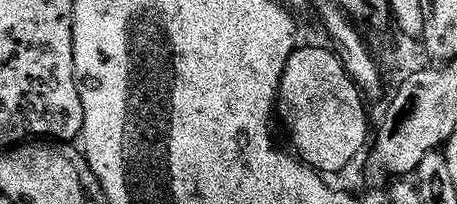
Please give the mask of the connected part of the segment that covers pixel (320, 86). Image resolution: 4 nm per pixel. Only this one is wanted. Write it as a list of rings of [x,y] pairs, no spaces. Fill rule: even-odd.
[[[301,45],[294,50],[283,69],[275,111],[279,119],[285,122],[286,129],[289,130],[289,139],[293,142],[292,150],[296,158],[322,176],[330,177],[329,175],[337,175],[340,171],[347,170],[356,161],[357,154],[361,150],[362,152],[366,150],[371,139],[371,127],[369,131],[369,115],[365,112],[367,103],[361,90],[353,84],[352,77],[345,72],[345,66],[341,64],[337,52],[328,46],[325,47]]]

